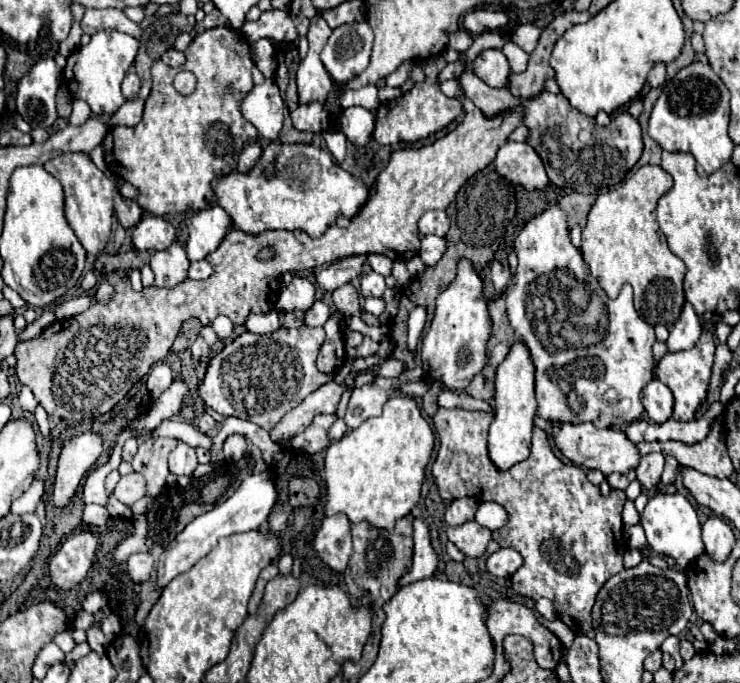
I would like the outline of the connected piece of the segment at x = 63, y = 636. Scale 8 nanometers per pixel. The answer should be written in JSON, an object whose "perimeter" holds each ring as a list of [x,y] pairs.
{"perimeter":[[[68,627],[68,629],[64,629],[64,631],[60,631],[56,637],[54,637],[54,643],[64,651],[64,653],[70,653],[74,647],[76,647],[76,641],[74,641],[74,637],[72,637],[72,627]]]}

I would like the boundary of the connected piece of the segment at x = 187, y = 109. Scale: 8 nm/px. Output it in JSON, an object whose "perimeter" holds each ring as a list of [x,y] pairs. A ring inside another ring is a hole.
{"perimeter":[[[214,27],[214,29],[208,29],[208,31],[204,31],[204,33],[200,33],[200,35],[194,37],[194,41],[192,41],[190,47],[184,51],[184,55],[186,55],[186,63],[184,63],[184,67],[180,67],[180,71],[192,71],[192,73],[196,75],[196,81],[198,81],[198,83],[196,83],[196,91],[194,91],[192,95],[188,95],[188,97],[180,95],[180,93],[174,89],[174,85],[172,85],[174,75],[178,73],[178,69],[172,69],[172,67],[168,67],[166,63],[162,63],[162,61],[158,59],[158,61],[152,65],[152,93],[150,93],[150,97],[146,99],[146,107],[144,107],[142,121],[140,121],[136,127],[112,127],[112,129],[108,131],[108,135],[104,137],[104,141],[102,141],[106,165],[108,165],[108,167],[114,167],[116,173],[118,173],[118,177],[126,179],[128,183],[132,183],[132,185],[138,189],[140,195],[136,197],[136,203],[138,203],[142,209],[146,209],[146,211],[152,213],[152,215],[160,215],[160,217],[162,217],[162,215],[168,215],[168,213],[188,213],[188,211],[192,211],[192,209],[194,209],[194,211],[208,209],[210,203],[208,203],[206,199],[212,199],[212,189],[210,189],[212,179],[216,179],[218,175],[226,175],[226,173],[234,171],[234,169],[236,169],[236,163],[238,163],[238,155],[240,155],[244,143],[258,139],[256,127],[252,127],[252,123],[248,123],[248,121],[242,117],[242,113],[240,113],[242,97],[248,95],[248,91],[252,91],[252,87],[254,87],[254,83],[252,83],[254,55],[252,55],[250,43],[248,43],[246,37],[242,35],[242,31],[232,29],[232,27]],[[220,71],[228,71],[228,83],[224,81],[224,77],[222,77]]]}

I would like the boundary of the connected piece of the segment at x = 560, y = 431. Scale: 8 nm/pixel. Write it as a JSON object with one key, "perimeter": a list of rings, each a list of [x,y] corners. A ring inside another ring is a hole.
{"perimeter":[[[540,415],[534,417],[534,425],[546,431],[546,435],[556,443],[560,453],[570,459],[574,465],[586,467],[586,469],[598,469],[604,475],[610,475],[614,471],[628,473],[628,469],[636,469],[640,461],[640,453],[636,451],[636,445],[628,439],[624,439],[622,431],[616,429],[598,429],[592,423],[554,423],[546,421]]]}

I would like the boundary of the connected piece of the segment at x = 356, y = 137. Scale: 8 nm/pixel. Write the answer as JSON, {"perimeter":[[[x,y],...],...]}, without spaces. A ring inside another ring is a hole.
{"perimeter":[[[362,107],[344,109],[340,115],[342,133],[356,145],[364,145],[372,137],[374,127],[374,111],[366,111]]]}

